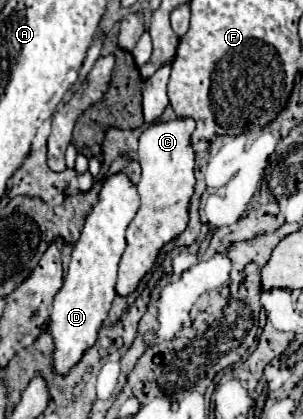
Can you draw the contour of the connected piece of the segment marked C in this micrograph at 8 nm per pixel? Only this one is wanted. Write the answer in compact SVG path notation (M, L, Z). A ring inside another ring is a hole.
M176 118L172 122L156 122L148 126L140 136L138 164L142 176L138 182L140 208L132 218L126 232L126 252L120 260L116 294L130 296L146 272L152 270L160 250L178 238L188 226L188 206L194 194L194 148L190 146L190 136L194 132L194 122L190 118Z

